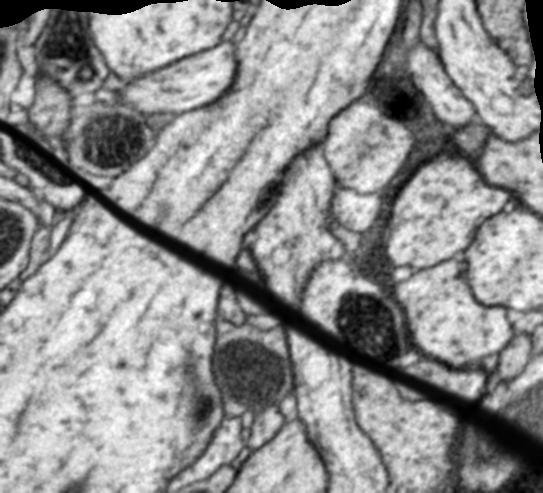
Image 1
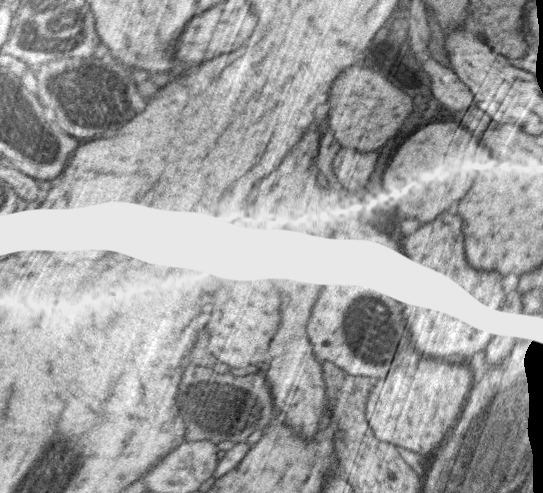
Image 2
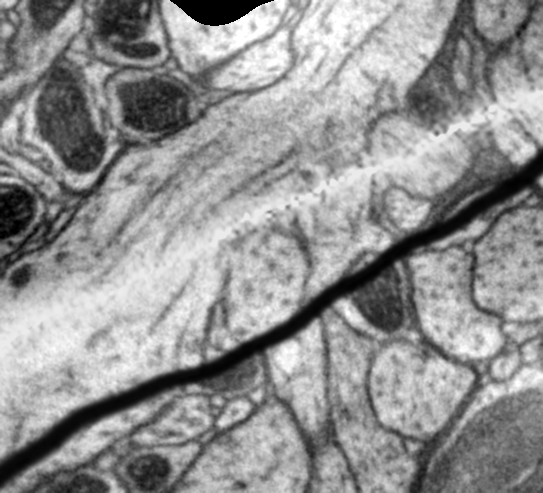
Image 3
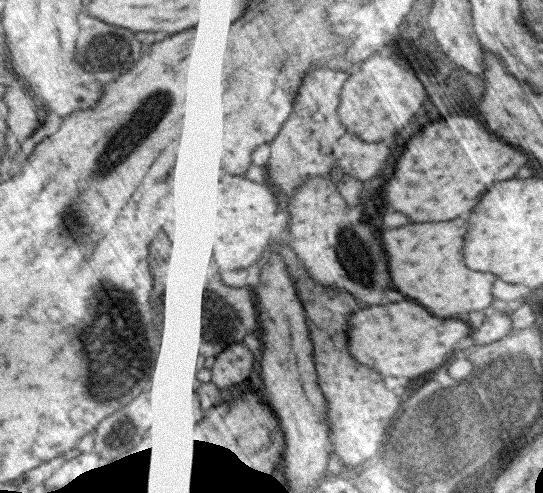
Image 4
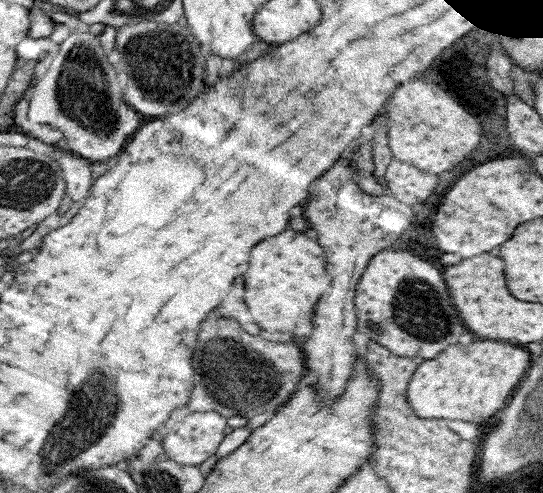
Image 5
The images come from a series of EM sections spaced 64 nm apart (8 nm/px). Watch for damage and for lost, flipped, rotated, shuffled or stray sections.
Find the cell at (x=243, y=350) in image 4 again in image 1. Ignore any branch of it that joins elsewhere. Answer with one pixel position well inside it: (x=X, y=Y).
(x=267, y=423)

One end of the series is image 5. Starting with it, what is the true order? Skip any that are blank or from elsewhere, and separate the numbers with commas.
5, 2, 3, 1, 4

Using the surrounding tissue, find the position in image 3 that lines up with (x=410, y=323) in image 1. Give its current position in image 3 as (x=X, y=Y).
(x=411, y=294)

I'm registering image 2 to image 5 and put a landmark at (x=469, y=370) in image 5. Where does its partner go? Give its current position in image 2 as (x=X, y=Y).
(x=419, y=400)

